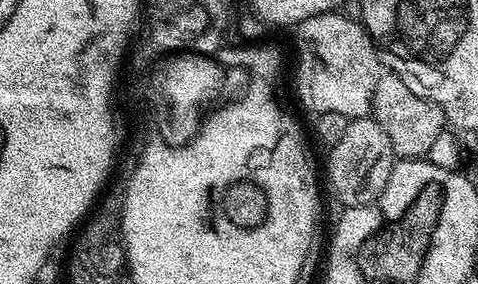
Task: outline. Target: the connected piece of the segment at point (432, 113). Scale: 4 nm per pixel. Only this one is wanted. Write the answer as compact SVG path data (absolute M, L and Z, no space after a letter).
M389 74L377 79L371 116L383 128L390 138L394 153L401 158L428 157L435 138L447 128L445 115L437 101L430 100L428 95L422 93L420 96L407 81Z

